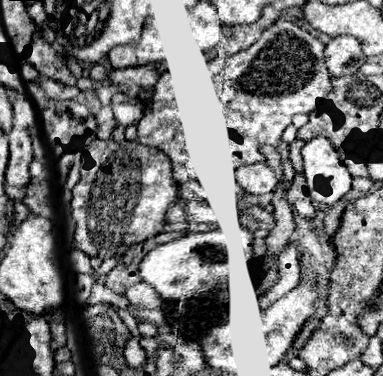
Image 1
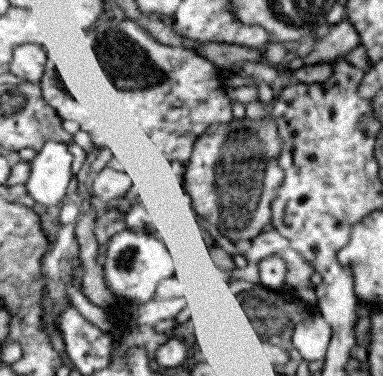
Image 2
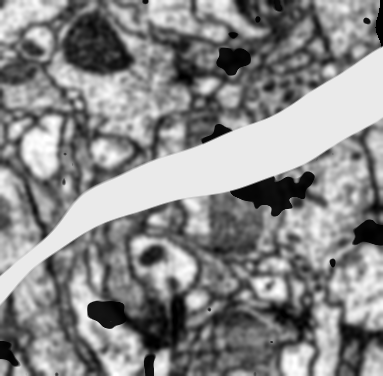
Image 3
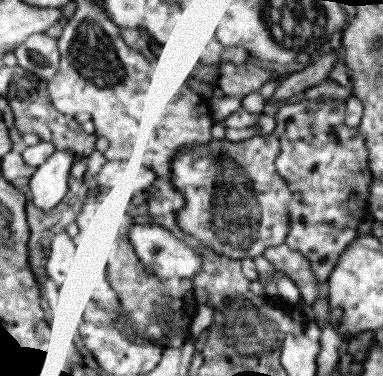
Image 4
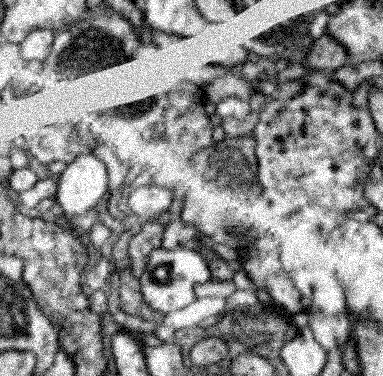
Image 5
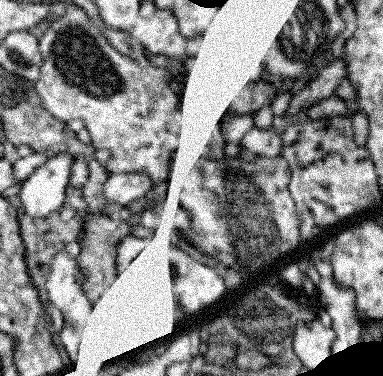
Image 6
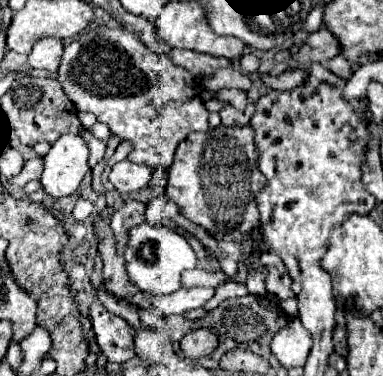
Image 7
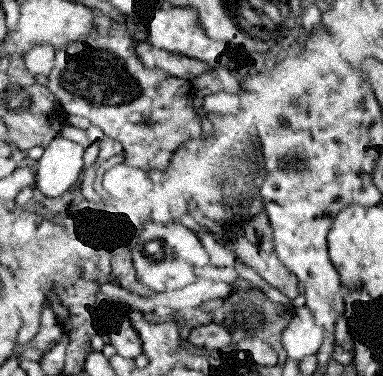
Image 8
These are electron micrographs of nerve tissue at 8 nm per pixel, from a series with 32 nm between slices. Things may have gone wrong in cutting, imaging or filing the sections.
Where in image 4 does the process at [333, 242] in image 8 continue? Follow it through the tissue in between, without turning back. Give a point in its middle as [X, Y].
[374, 291]

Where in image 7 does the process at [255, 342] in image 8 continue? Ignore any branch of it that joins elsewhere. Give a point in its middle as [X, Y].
[241, 360]

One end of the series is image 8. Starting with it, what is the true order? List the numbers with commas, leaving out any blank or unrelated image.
8, 5, 7, 2, 1, 3, 6, 4

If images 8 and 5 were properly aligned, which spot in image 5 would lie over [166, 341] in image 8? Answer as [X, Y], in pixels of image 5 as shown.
[170, 361]

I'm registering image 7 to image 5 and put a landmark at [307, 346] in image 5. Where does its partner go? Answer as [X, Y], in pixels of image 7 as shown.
[296, 332]

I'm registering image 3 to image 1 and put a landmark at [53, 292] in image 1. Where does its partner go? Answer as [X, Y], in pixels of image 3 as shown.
[354, 310]

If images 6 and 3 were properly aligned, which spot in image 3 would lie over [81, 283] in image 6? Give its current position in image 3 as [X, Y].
[98, 279]

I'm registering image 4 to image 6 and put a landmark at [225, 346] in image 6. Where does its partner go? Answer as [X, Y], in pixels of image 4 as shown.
[218, 360]

